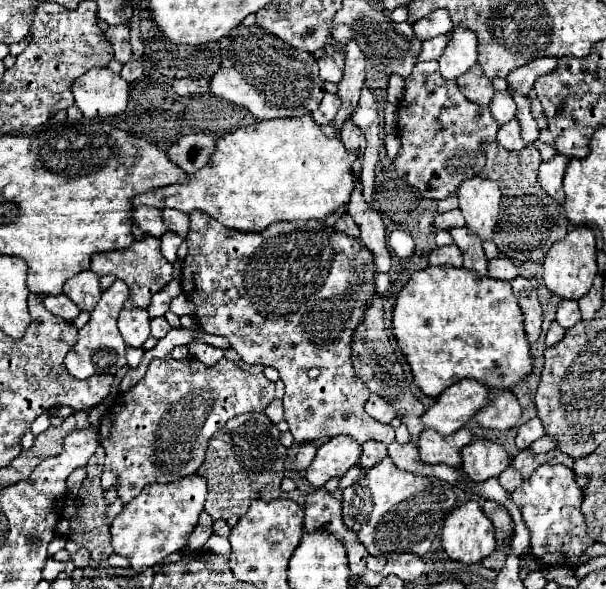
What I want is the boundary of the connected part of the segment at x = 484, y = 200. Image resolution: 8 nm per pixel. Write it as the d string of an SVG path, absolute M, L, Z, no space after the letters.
M475 175L459 185L457 197L467 227L473 233L477 233L483 241L491 239L499 219L499 205L501 205L499 183Z

